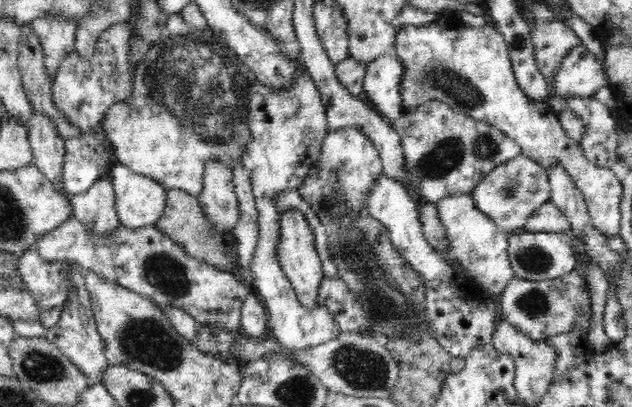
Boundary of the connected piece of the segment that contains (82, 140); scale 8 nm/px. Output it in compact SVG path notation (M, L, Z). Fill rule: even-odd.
M97 130L65 141L62 185L68 195L84 194L94 182L107 175L110 151L108 141Z

